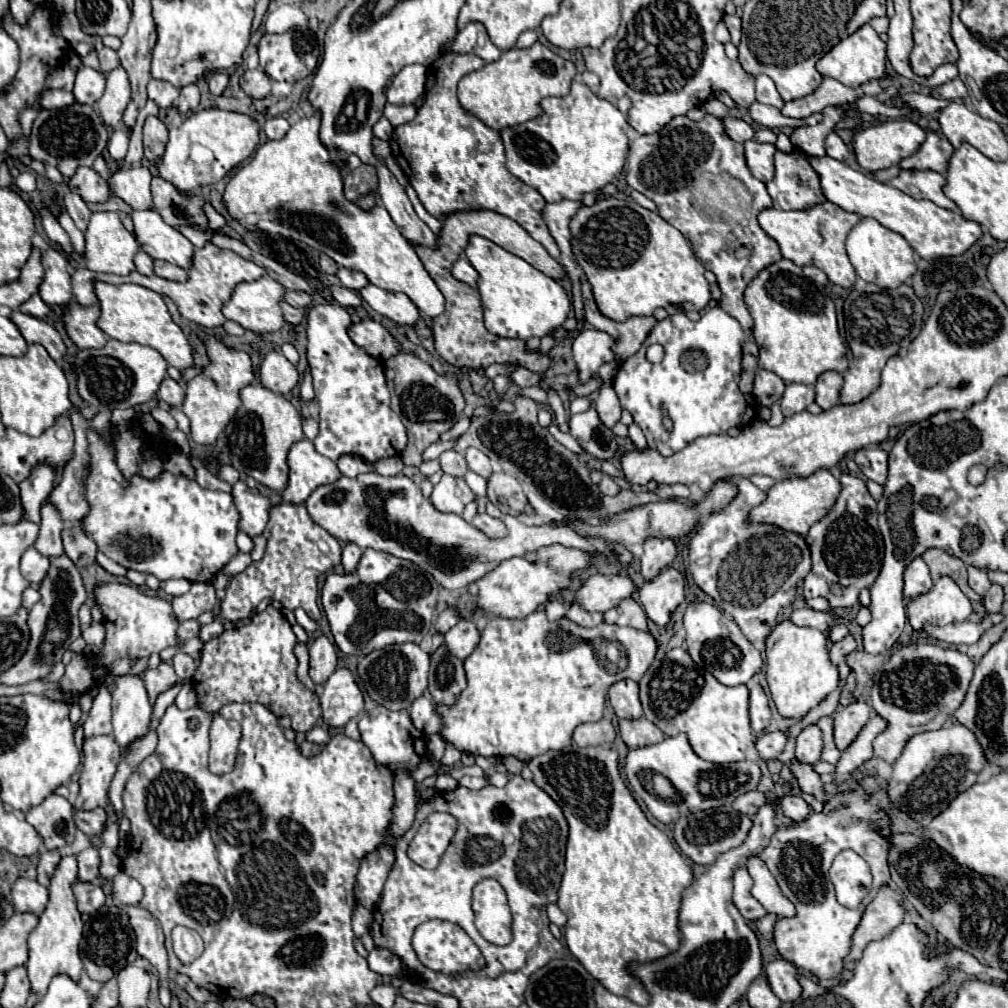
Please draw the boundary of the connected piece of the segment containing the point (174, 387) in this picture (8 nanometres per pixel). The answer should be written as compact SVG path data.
M164 378L158 390L158 398L164 400L168 406L180 406L184 400L184 388L180 388L180 384L172 378Z

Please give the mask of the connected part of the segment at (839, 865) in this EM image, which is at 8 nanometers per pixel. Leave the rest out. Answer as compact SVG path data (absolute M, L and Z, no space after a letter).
M842 850L830 868L830 880L836 886L836 898L842 906L854 908L872 888L872 876L866 860L856 852Z

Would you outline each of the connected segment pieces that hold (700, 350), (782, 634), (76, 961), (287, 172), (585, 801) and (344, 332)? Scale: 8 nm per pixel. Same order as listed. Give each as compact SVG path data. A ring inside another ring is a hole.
M720 306L709 308L702 313L700 320L690 320L686 314L674 314L666 320L660 320L656 328L648 334L642 348L624 360L618 366L618 376L614 376L614 390L618 390L618 398L622 408L626 408L634 422L642 428L648 446L656 448L662 456L672 456L674 452L682 450L688 442L692 442L698 436L710 436L710 434L726 434L732 426L746 426L756 418L756 406L752 402L752 396L746 396L738 390L740 380L740 360L742 360L742 344L746 336L732 316L728 316ZM656 342L664 346L664 360L662 364L650 364L646 360L646 348ZM664 412L672 420L672 430L666 430L664 426Z
M784 618L766 638L766 680L782 716L806 716L838 686L838 668L828 658L826 636L816 628L802 628L790 624L790 618Z
M64 856L56 868L56 872L50 878L50 900L46 904L46 910L40 916L40 922L36 926L36 930L30 934L28 938L28 948L30 948L30 958L28 958L28 978L32 984L32 992L36 994L44 994L50 980L64 972L68 976L72 976L74 980L80 978L80 970L82 970L82 959L78 946L83 939L84 923L81 919L81 913L76 908L76 900L72 894L72 882L78 880L78 862L76 856Z
M314 114L290 126L282 140L268 140L260 146L252 160L238 168L226 184L222 202L228 214L248 230L300 240L334 258L338 266L364 272L374 286L406 294L428 316L442 314L442 292L384 206L374 206L370 212L360 208L344 212L342 206L328 204L326 200L312 200L312 196L326 196L326 188L342 188L338 150L330 150L320 142L318 128L320 116Z
M576 744L536 756L528 762L534 782L564 810L570 826L566 846L566 870L558 888L558 906L568 916L564 938L574 958L608 992L626 996L636 1004L648 1004L650 992L628 970L632 962L652 962L678 950L678 908L682 892L694 882L692 868L672 846L670 838L648 822L618 770L618 752L604 746L580 748Z
M334 302L334 304L318 304L318 306L312 306L310 312L308 312L308 328L306 328L306 332L308 332L308 364L310 364L310 372L312 372L312 380L314 380L314 394L316 394L316 400L318 400L318 404L320 404L320 434L318 434L318 438L314 440L314 446L316 446L316 450L318 450L322 456L326 456L326 458L330 458L330 460L338 460L342 454L356 454L356 456L362 456L362 458L368 460L368 462L376 462L376 460L388 458L388 456L398 456L398 454L402 452L402 448L406 446L406 428L402 426L402 422L398 420L398 416L390 410L390 392L388 392L388 388L386 388L386 378L384 378L382 362L376 360L376 358L372 358L372 356L368 356L362 348L358 348L358 346L350 340L350 336L348 336L350 324L352 324L350 314L346 312L346 308L342 308L342 306L336 304L336 302Z

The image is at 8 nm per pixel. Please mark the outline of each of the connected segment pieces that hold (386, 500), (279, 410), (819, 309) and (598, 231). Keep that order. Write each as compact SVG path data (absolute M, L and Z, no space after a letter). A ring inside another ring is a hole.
M366 472L356 478L340 476L334 484L318 486L306 500L306 508L312 520L328 530L336 540L354 542L360 548L374 548L410 560L434 574L438 584L452 590L466 588L470 582L494 570L500 562L524 556L526 550L536 552L544 544L558 542L588 552L600 550L606 556L612 556L614 552L612 544L604 544L602 548L596 540L580 536L568 526L528 526L516 518L510 518L510 532L506 538L490 540L460 516L438 512L432 502L422 496L420 486L404 474L380 476L376 472Z
M250 384L240 392L242 406L234 414L232 422L224 430L224 440L228 446L230 464L256 482L282 490L288 482L286 454L296 440L302 440L302 414L282 396L266 390L260 384Z
M778 260L766 266L744 292L746 306L754 318L754 340L760 348L758 366L774 372L786 384L814 384L826 370L844 372L848 368L846 346L838 332L836 308L830 296L816 288L792 260Z
M604 198L592 206L582 206L570 222L570 232L574 260L592 286L598 310L610 320L626 322L632 316L648 316L656 308L668 306L682 306L688 312L700 312L710 302L704 266L694 256L688 240L680 230L670 226L658 214L638 206L632 198Z

